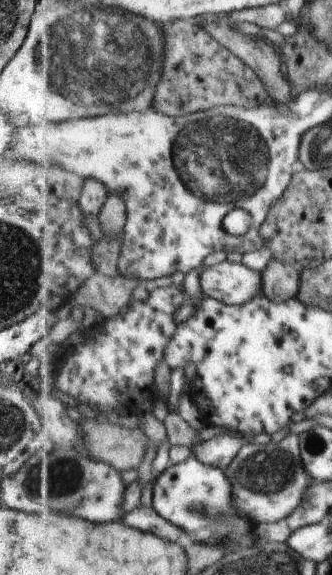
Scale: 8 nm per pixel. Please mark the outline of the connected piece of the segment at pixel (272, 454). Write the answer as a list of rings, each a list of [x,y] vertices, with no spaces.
[[[289,434],[279,443],[247,444],[228,467],[236,507],[258,524],[287,519],[303,502],[313,482],[302,456],[302,434]]]

